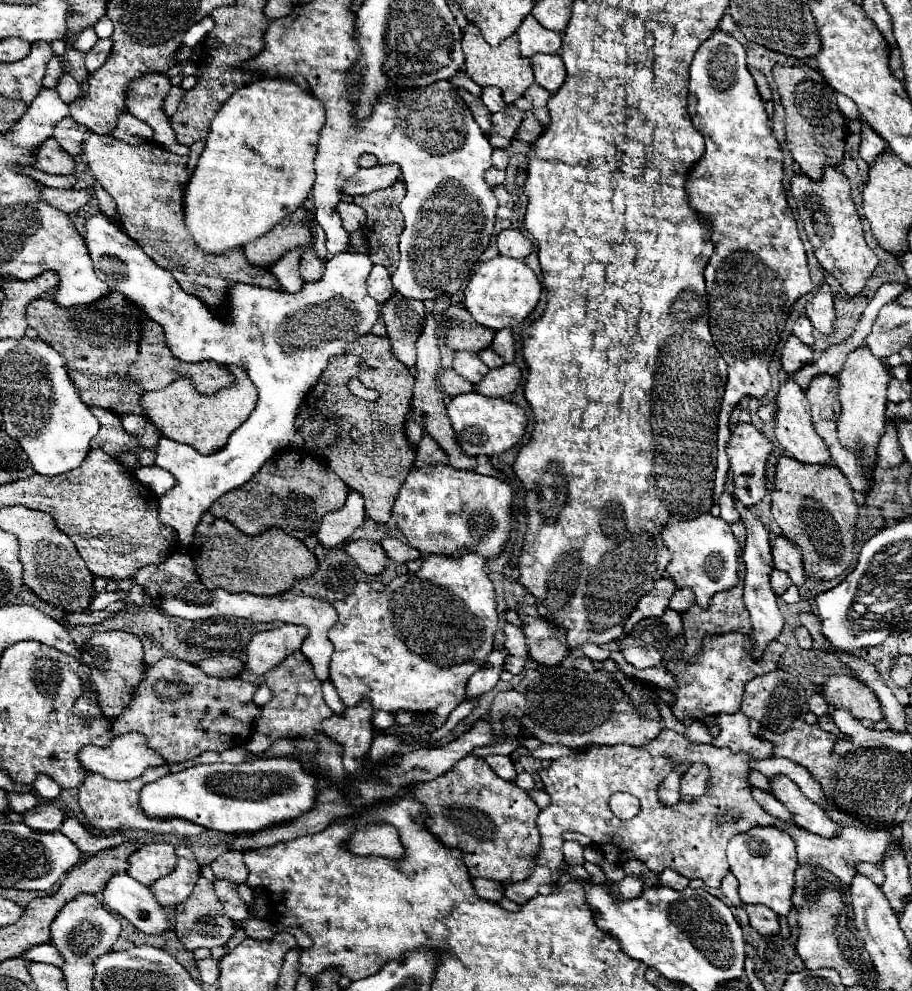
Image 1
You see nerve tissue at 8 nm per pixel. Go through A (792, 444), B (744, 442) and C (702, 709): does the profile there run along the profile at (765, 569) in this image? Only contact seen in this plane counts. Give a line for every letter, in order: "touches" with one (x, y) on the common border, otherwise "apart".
A: apart
B: touches (742, 504)
C: touches (751, 648)

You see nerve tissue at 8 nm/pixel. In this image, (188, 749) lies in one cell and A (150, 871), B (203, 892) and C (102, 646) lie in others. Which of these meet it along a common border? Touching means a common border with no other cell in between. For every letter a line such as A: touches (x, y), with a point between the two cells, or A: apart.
A: apart
B: apart
C: touches (131, 695)

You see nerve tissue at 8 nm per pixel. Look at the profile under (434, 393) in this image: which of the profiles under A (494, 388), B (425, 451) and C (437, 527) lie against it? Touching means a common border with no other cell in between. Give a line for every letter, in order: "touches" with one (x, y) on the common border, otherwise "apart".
A: apart
B: touches (439, 446)
C: touches (458, 468)

